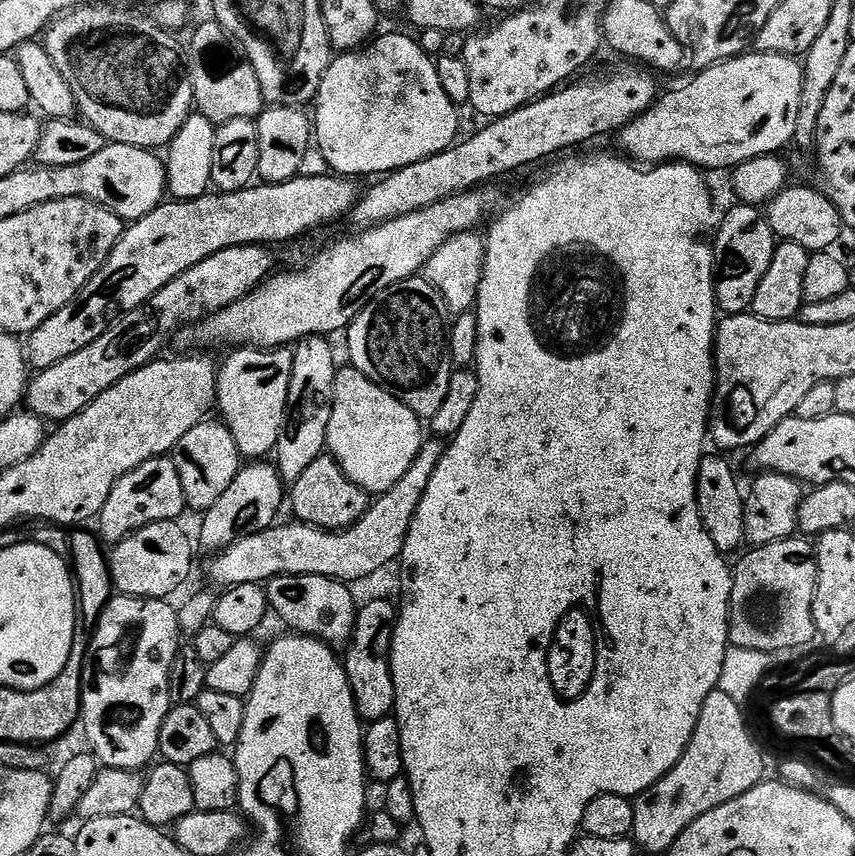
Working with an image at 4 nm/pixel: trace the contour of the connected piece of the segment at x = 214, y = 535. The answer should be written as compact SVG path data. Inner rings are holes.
M252 462L241 467L226 492L214 502L211 509L203 513L204 521L200 524L200 544L208 554L222 552L241 536L261 532L277 523L276 511L286 504L286 484L280 479L280 473L273 465L271 468L264 463L268 462Z

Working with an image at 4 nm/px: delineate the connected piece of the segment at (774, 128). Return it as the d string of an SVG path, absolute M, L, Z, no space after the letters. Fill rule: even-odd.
M755 50L749 52L749 56L741 54L732 60L723 60L721 64L697 71L696 77L689 84L684 84L681 88L666 93L665 96L663 93L641 116L620 129L619 151L627 159L644 166L683 162L701 170L707 168L731 170L750 158L783 153L783 148L787 144L791 145L796 139L804 81L801 61L795 56Z

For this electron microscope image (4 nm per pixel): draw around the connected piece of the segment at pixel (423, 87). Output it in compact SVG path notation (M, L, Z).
M402 33L377 35L367 46L337 55L326 70L316 91L314 109L314 144L324 155L333 173L349 178L379 177L396 172L414 162L422 162L457 143L460 116L440 81L437 61L421 50L419 43Z

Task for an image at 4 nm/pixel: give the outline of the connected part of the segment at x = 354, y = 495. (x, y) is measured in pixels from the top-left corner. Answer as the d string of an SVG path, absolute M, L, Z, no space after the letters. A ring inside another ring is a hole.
M331 454L320 456L297 480L290 484L290 508L297 521L309 524L315 528L322 528L326 532L343 532L352 524L357 524L366 514L370 503L369 493L364 492L340 469L340 464Z

